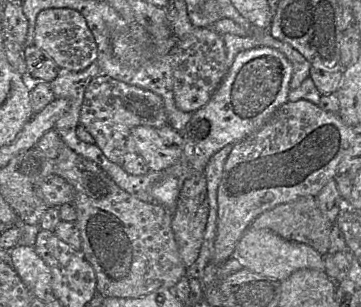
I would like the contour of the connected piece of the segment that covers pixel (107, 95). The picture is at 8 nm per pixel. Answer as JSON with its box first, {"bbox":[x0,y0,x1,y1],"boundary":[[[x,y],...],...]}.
{"bbox":[79,74,169,166],"boundary":[[[98,74],[86,88],[79,123],[90,132],[110,161],[123,166],[126,155],[136,153],[132,130],[140,125],[162,128],[169,125],[169,120],[164,101],[156,93]]]}

